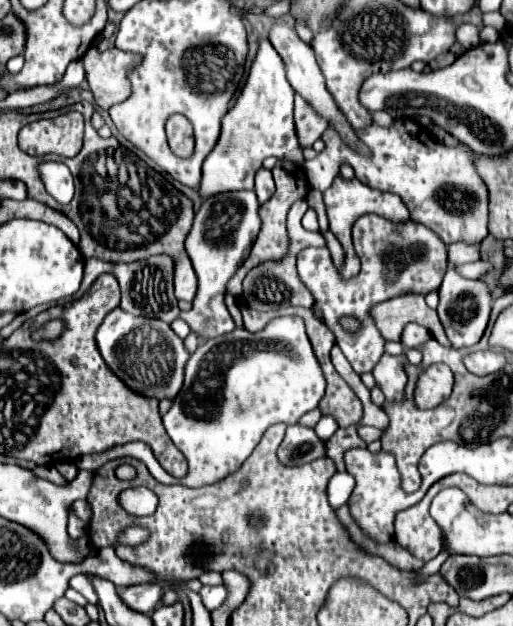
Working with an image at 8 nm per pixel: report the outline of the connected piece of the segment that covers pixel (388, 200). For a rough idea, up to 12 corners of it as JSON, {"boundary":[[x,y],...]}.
{"boundary":[[340,174],[324,192],[330,230],[346,252],[340,274],[352,278],[360,260],[350,230],[360,216],[408,222],[398,196]]}

